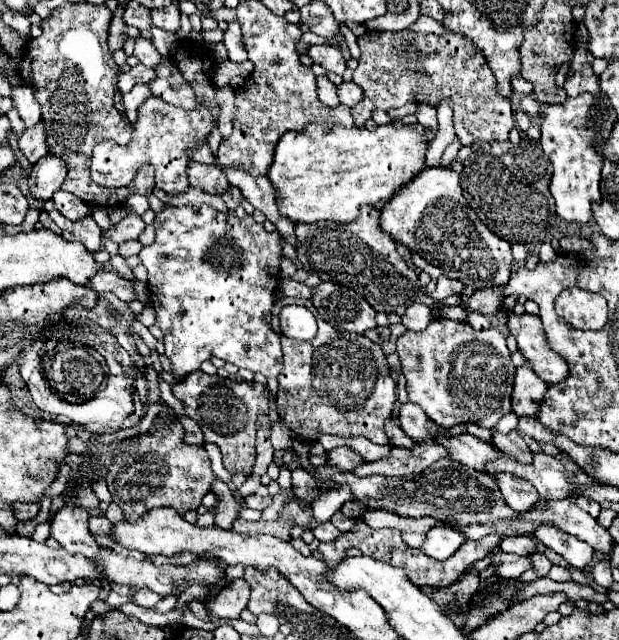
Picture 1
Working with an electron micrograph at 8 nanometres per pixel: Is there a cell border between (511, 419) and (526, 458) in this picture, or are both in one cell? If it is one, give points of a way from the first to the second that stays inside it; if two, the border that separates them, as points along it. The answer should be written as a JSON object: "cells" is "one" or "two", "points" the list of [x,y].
{"cells":"two","points":[[493,433],[508,435],[510,432],[512,432],[512,430],[517,430]]}

